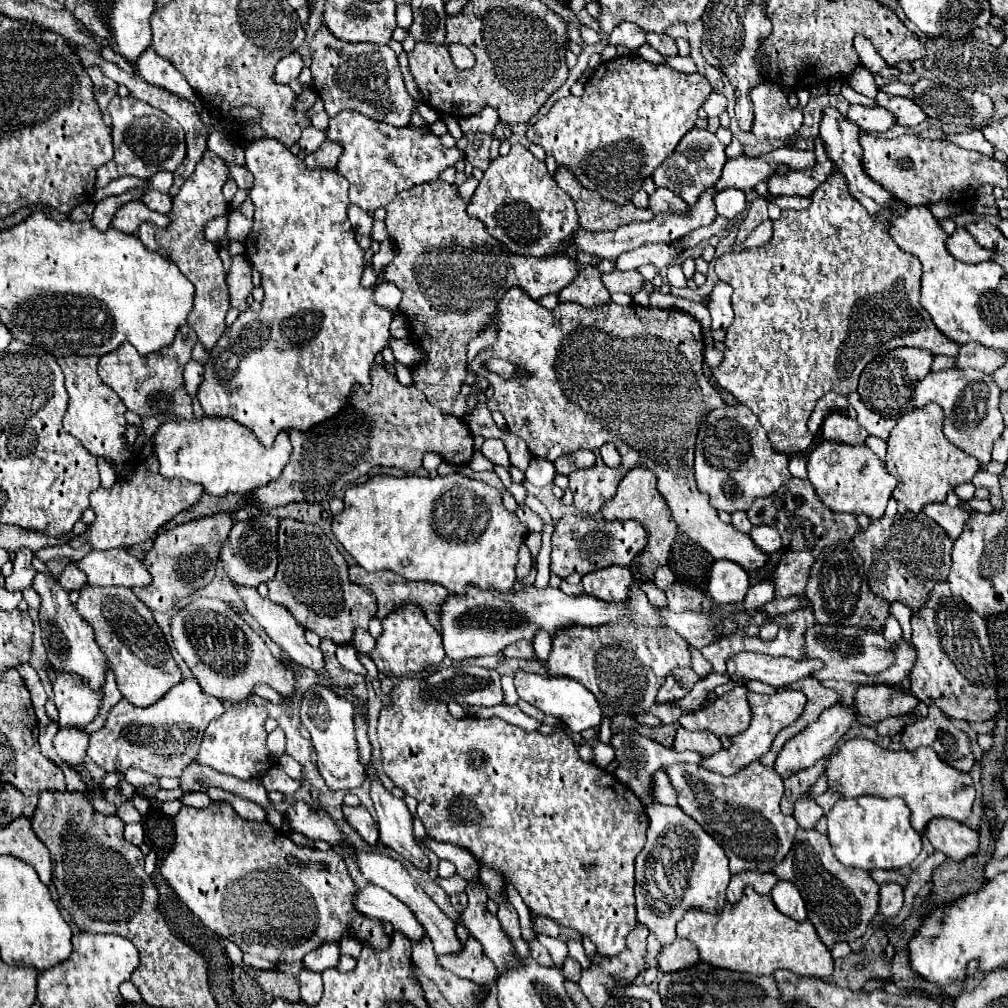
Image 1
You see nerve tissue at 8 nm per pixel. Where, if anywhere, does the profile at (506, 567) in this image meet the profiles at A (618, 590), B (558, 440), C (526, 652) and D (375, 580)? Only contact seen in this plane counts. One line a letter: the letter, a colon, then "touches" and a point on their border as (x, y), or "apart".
A: apart
B: apart
C: apart
D: touches (404, 578)

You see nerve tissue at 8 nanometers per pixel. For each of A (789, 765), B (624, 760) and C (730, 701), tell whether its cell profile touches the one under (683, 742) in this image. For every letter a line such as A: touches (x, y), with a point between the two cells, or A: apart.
A: apart
B: touches (688, 750)
C: touches (701, 729)

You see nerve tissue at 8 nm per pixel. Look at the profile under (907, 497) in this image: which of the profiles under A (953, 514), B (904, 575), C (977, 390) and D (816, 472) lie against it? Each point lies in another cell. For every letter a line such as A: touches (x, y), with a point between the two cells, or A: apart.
A: touches (933, 502)
B: touches (915, 512)
C: touches (944, 432)
D: touches (892, 477)

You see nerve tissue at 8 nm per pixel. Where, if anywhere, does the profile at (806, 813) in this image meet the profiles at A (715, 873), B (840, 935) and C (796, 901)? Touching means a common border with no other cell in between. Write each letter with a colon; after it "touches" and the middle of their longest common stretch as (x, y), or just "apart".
A: apart
B: touches (806, 829)
C: apart

